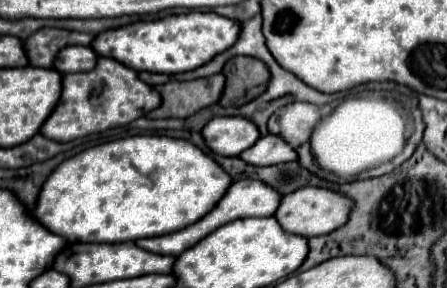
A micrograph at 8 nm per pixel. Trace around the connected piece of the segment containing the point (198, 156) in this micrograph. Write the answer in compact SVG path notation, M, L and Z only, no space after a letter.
M132 135L90 147L60 163L42 185L34 217L72 243L136 241L196 223L230 185L232 177L192 141Z

